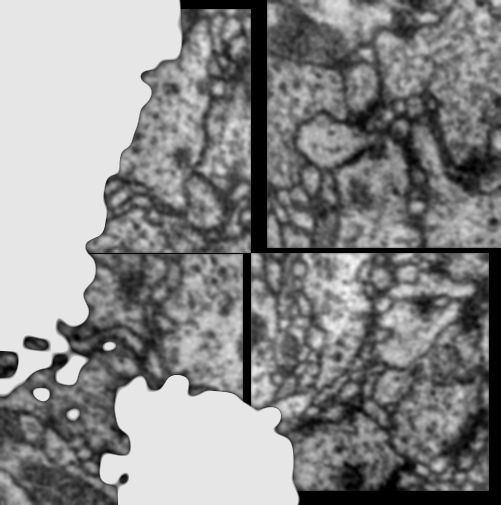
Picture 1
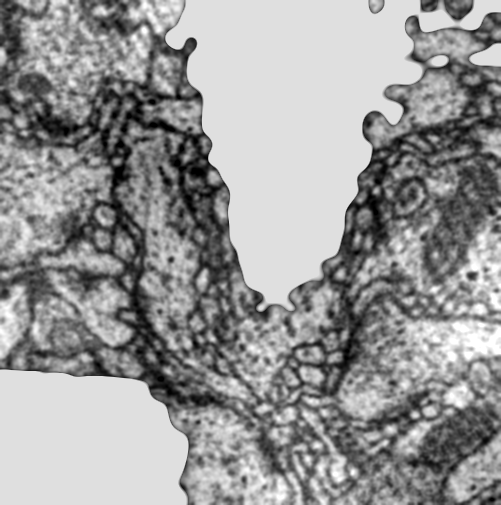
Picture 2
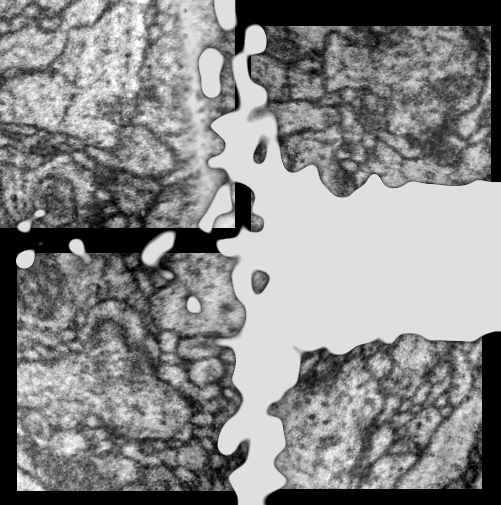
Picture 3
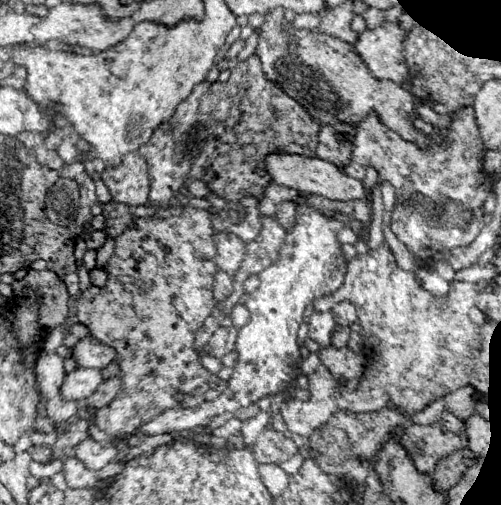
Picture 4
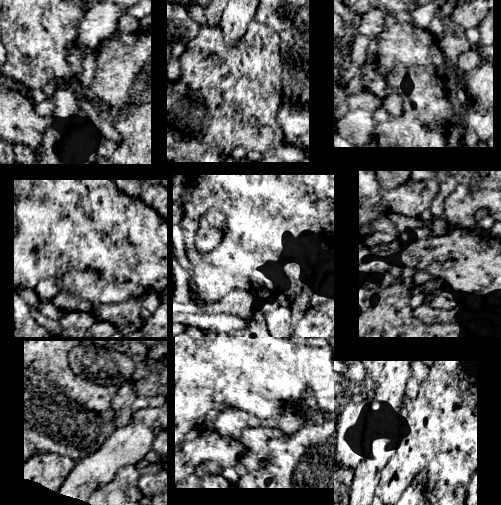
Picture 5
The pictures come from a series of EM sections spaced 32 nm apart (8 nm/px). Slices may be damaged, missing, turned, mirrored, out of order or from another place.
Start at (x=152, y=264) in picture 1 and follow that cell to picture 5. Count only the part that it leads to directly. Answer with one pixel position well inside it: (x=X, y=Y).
(x=83, y=320)

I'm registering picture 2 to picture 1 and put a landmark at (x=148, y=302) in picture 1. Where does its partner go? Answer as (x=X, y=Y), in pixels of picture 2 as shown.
(x=362, y=248)

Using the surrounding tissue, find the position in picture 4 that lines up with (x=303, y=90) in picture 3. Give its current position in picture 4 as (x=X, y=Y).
(x=330, y=149)

